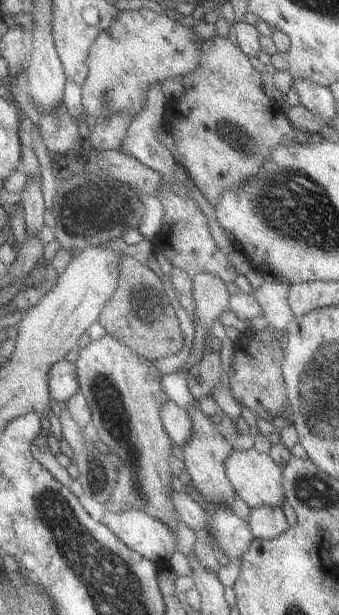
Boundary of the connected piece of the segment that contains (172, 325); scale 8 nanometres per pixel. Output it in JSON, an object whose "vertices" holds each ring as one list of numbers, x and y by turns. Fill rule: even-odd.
{"vertices":[[123,255,117,291,104,307,98,322,102,323,108,334,151,361,178,354,184,348,184,336,176,310,166,294,166,286,164,277,158,276,152,268,130,255]]}

